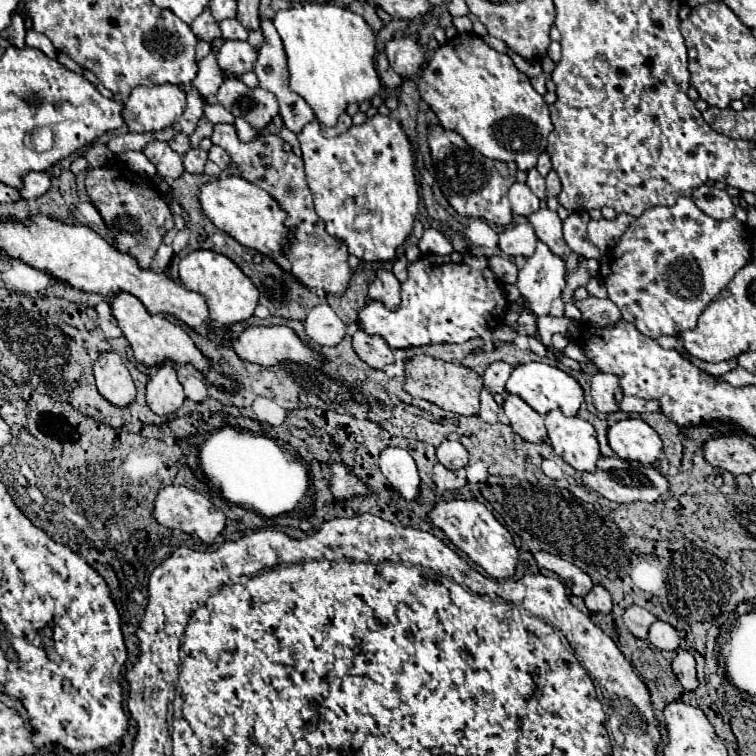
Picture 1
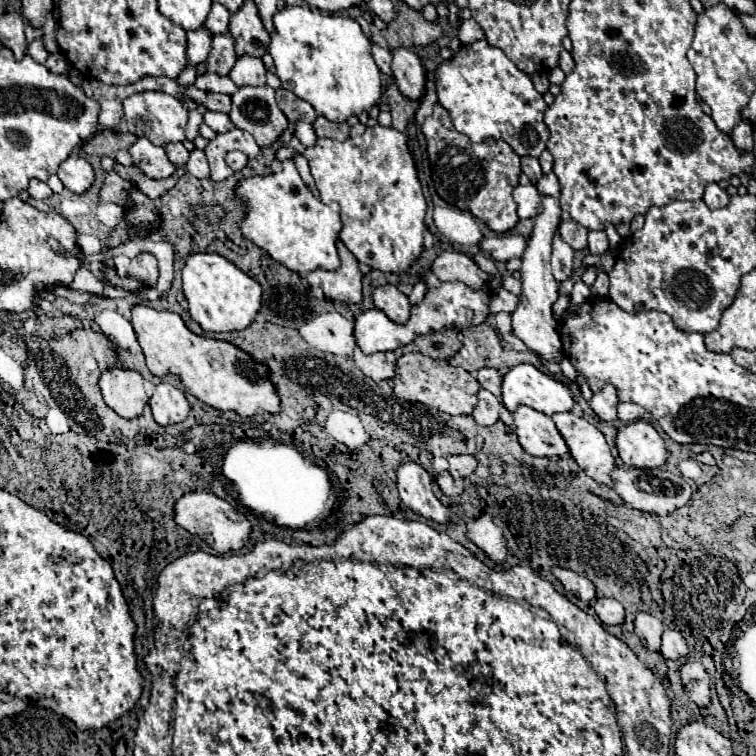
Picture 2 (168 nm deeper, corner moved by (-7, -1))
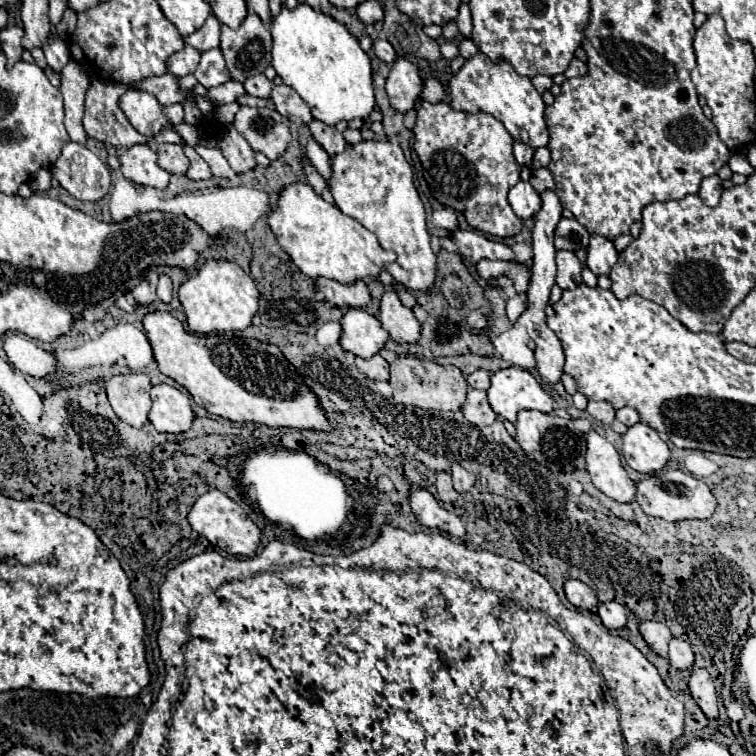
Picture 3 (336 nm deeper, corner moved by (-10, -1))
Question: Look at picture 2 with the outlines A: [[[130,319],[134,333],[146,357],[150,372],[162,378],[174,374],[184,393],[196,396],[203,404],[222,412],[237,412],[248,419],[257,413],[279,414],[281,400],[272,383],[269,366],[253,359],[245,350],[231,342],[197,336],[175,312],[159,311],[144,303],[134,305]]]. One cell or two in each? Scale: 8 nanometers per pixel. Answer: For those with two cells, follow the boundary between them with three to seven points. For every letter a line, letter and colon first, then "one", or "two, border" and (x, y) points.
A: one

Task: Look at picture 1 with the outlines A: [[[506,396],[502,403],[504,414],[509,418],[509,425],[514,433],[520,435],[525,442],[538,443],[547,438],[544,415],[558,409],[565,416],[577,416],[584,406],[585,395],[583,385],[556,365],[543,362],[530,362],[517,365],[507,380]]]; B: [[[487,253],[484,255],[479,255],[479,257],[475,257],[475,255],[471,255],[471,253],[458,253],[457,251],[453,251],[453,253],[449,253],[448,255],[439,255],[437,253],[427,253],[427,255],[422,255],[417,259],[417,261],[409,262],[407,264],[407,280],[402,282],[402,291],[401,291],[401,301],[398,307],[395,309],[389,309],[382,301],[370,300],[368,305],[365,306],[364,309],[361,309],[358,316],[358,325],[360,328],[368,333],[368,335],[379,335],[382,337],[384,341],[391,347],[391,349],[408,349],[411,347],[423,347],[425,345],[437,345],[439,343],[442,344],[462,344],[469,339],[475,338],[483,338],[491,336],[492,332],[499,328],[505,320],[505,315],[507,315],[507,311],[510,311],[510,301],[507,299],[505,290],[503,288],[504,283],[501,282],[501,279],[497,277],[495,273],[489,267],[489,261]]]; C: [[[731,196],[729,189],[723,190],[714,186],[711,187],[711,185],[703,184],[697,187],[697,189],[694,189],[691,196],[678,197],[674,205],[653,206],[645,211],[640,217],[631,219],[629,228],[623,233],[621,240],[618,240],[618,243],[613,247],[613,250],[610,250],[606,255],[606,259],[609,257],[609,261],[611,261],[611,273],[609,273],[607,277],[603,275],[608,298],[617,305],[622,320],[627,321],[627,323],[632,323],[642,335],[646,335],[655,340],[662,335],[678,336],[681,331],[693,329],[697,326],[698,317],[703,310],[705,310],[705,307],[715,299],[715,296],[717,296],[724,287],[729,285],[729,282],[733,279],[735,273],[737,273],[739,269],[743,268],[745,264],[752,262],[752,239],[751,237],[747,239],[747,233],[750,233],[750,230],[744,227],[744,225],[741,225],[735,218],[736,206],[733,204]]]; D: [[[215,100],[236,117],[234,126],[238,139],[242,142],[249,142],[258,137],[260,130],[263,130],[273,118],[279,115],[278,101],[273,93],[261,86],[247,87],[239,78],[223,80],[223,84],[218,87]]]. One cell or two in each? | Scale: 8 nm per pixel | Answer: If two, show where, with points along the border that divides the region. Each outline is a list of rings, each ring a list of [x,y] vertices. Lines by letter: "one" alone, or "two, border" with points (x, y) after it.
A: two, border (507, 394), (518, 394), (543, 416)
B: one
C: two, border (690, 196), (693, 202), (712, 218), (725, 219), (733, 217)
D: two, border (236, 118), (244, 118), (258, 132)

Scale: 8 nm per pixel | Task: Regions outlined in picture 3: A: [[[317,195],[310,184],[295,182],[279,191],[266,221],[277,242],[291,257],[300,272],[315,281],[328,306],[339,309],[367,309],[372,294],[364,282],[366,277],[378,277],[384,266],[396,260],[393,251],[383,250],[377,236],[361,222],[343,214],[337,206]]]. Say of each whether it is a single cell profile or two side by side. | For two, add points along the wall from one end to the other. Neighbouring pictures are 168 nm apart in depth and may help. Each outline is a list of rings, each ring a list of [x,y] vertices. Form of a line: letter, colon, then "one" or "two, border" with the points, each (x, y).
A: two, border (314, 279), (322, 276), (336, 279), (343, 283), (356, 279), (363, 280)

